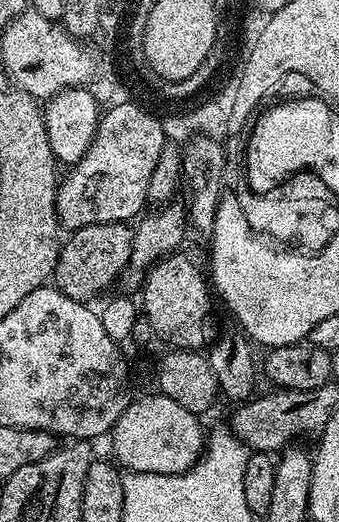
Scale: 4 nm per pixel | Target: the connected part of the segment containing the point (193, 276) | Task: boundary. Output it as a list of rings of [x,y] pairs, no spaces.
[[[184,253],[165,255],[159,263],[155,264],[144,276],[144,282],[142,284],[142,292],[143,291],[144,307],[142,303],[142,315],[157,340],[161,339],[162,342],[169,343],[167,346],[172,349],[200,351],[201,348],[205,346],[206,341],[213,338],[212,299],[214,300],[214,295],[210,290],[209,280],[206,278],[205,272],[203,275],[203,273],[184,256]]]

